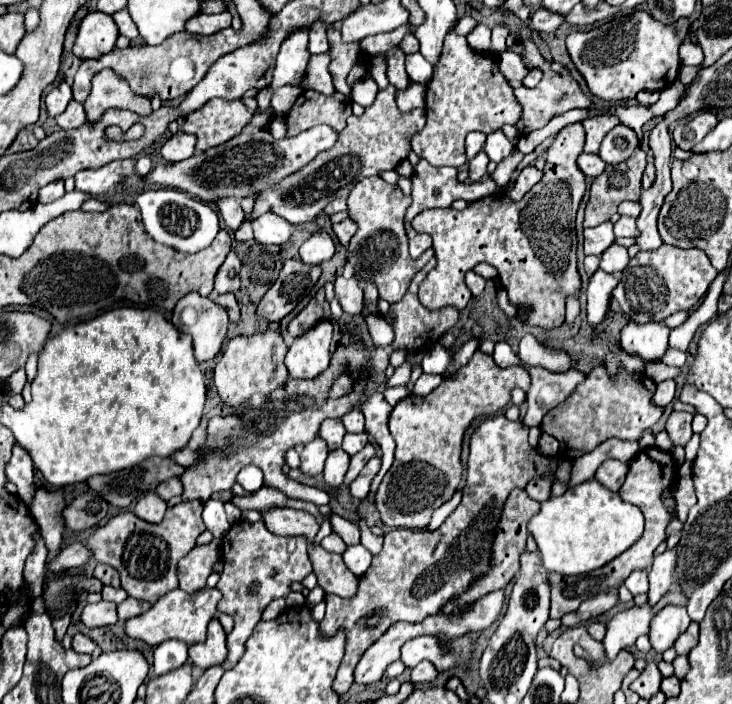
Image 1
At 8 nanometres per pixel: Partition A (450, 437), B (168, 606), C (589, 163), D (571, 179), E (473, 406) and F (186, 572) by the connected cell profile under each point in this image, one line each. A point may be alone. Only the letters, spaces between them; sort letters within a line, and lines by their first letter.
A E
B
C
D
F

